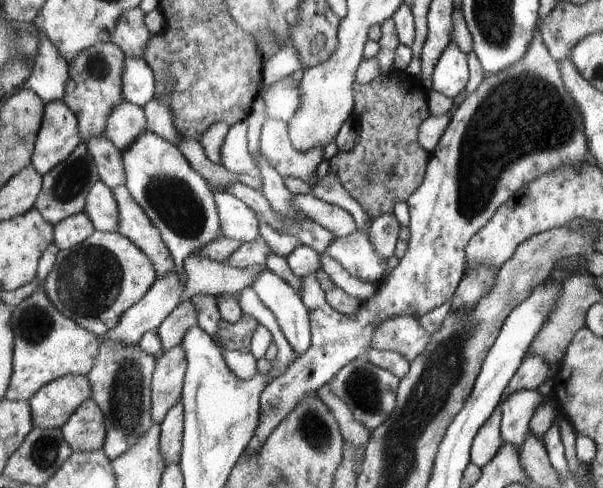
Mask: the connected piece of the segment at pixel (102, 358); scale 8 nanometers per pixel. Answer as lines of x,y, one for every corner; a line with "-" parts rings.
100,338
100,349
96,363
87,374
91,384
91,400
101,408
103,422
105,422
105,442
103,454
109,462
117,460
129,448
133,448
139,438
151,428
153,419
150,413
151,380
156,364
156,357
139,351
138,344
123,344

